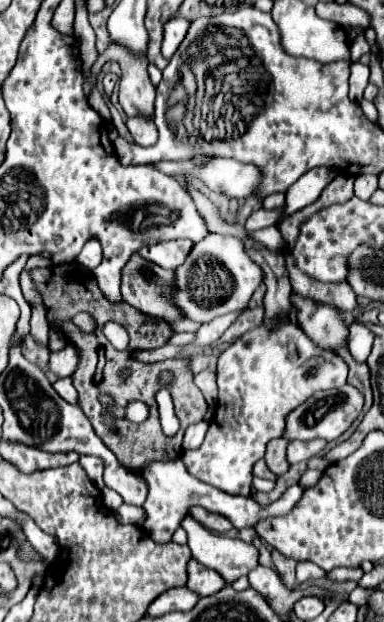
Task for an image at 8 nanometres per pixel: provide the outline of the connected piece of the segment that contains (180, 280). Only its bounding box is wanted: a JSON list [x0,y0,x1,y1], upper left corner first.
[175,234,263,324]

